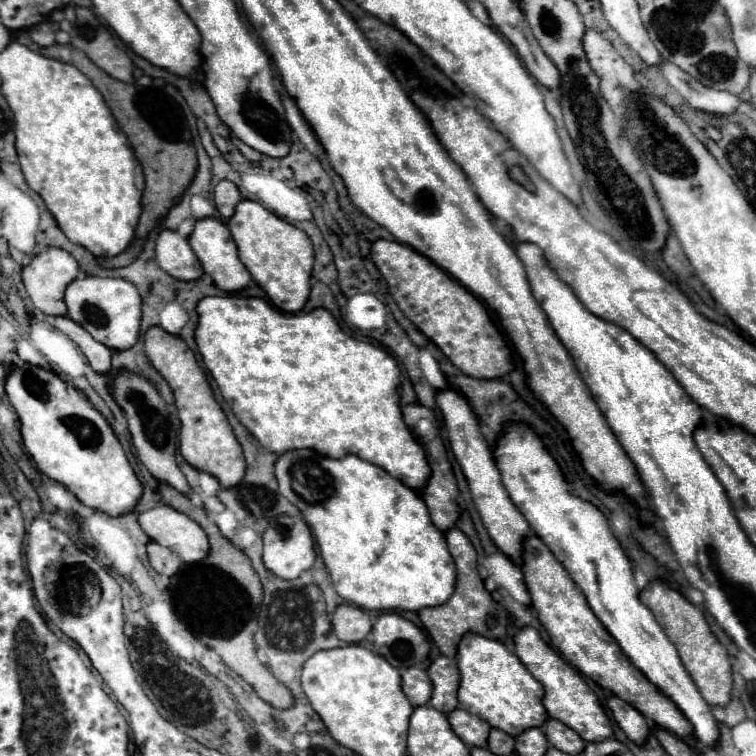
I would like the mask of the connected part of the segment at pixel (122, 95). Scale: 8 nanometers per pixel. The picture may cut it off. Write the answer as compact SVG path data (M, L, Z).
M16 32L16 40L24 46L28 46L30 50L34 52L40 52L48 58L54 58L54 60L62 60L62 56L68 56L66 62L76 66L84 76L88 76L88 80L100 90L100 94L104 96L108 108L112 110L116 122L120 124L120 128L124 130L124 134L128 136L132 148L134 148L134 154L144 170L144 180L146 180L146 188L144 188L144 194L142 194L142 214L140 214L140 222L138 222L138 228L136 228L136 240L130 242L130 246L112 256L112 258L98 258L98 264L104 266L104 268L120 268L120 266L128 266L130 262L134 262L134 258L140 254L140 248L142 248L142 238L148 236L148 232L156 226L156 220L158 218L164 218L166 212L170 210L172 202L178 202L184 194L184 190L188 188L194 172L196 172L196 150L192 144L186 144L186 142L168 142L168 140L162 140L146 122L142 122L144 118L138 114L136 106L134 106L134 94L136 94L136 86L134 84L124 84L124 82L118 82L116 78L108 76L104 70L96 68L96 64L92 64L92 60L88 60L88 56L84 56L84 52L80 52L78 48L66 44L54 44L54 46L48 46L48 48L40 48L36 42L32 42L32 38L26 34L26 32Z

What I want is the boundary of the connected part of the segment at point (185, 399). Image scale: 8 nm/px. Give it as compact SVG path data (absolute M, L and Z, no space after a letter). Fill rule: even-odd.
M152 326L144 334L144 344L146 344L146 356L150 358L152 366L164 376L164 380L170 384L174 398L176 398L176 408L178 408L178 418L180 418L180 454L182 458L194 466L196 470L208 472L218 482L222 488L232 488L236 486L242 476L244 476L244 456L238 440L234 438L234 432L222 412L222 408L216 404L210 384L206 382L204 372L200 370L196 356L192 358L192 350L186 346L186 342L174 334L168 334L166 330Z

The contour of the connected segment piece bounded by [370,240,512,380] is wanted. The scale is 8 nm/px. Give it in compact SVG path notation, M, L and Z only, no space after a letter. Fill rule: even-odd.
M396 240L372 242L370 258L388 282L390 294L404 316L426 334L460 372L472 378L490 380L506 376L512 370L512 348L492 322L488 308L442 268Z

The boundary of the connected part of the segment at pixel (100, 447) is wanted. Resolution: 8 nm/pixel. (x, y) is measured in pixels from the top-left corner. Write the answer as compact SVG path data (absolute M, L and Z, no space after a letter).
M24 364L8 372L4 390L18 412L24 446L48 478L64 484L82 504L110 516L126 514L136 506L142 486L116 434L106 418L76 388L46 368Z

